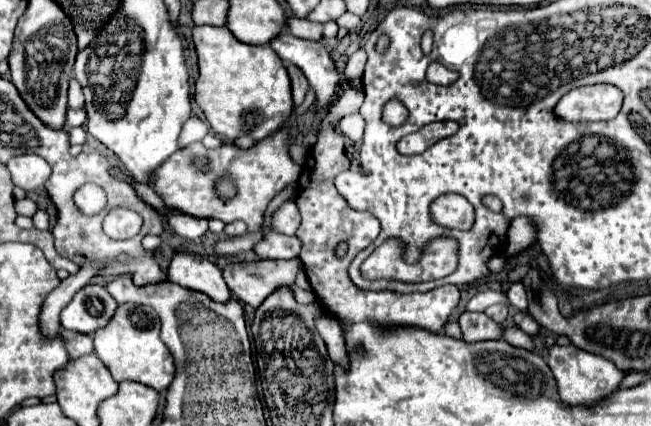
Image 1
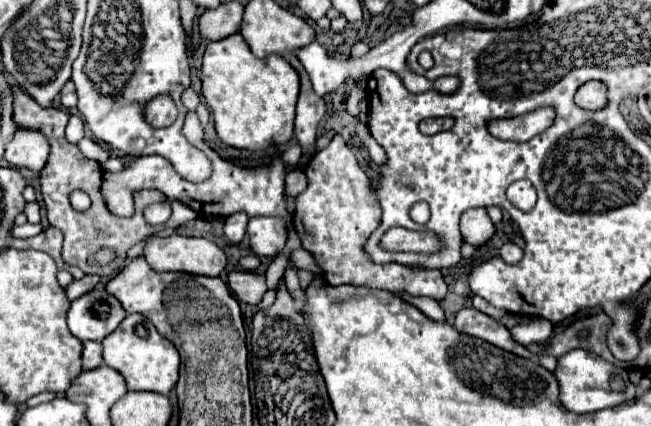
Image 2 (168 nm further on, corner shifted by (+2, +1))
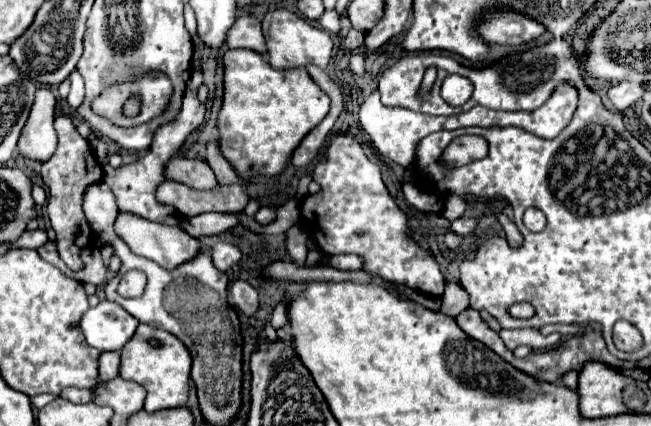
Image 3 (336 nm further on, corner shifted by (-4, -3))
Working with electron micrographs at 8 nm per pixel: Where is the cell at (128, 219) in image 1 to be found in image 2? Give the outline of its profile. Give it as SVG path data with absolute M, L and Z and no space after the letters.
M196 112L186 114L182 134L194 148L202 150L208 156L208 160L212 162L212 176L206 178L204 182L188 182L174 170L170 160L166 160L162 156L140 156L128 164L124 164L124 168L120 172L104 172L104 176L102 176L100 190L104 194L108 210L112 214L126 216L126 218L132 216L134 214L134 196L132 194L136 190L152 188L152 190L160 190L166 196L166 202L148 206L144 210L144 216L150 224L164 224L166 214L170 214L170 202L174 202L174 200L180 200L182 204L188 204L194 210L200 208L202 214L230 216L234 212L244 210L250 218L252 216L278 216L278 218L290 220L290 212L286 210L286 202L284 202L284 178L286 178L288 170L280 158L276 162L272 162L270 166L262 166L262 168L240 168L228 160L222 160L208 144L204 144L204 140L202 140L204 132L202 132Z

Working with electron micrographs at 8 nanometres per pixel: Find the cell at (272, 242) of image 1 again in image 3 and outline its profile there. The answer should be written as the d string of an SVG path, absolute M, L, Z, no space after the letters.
M262 206L258 212L256 212L256 222L258 224L270 224L276 220L276 210L274 208L268 208L268 206Z

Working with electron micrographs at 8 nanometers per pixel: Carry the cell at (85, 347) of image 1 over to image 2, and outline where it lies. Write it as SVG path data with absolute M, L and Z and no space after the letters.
M84 344L84 352L82 352L82 362L84 362L84 370L94 370L98 368L104 360L102 360L102 344Z

